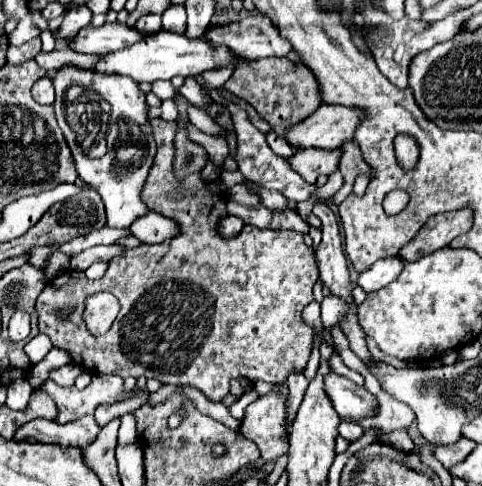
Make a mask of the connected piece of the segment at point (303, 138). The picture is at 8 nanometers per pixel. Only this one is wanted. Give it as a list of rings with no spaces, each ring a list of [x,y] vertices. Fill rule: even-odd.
[[[322,104],[314,114],[302,120],[302,124],[290,126],[284,138],[292,148],[336,150],[354,136],[360,118],[362,112],[356,108]]]

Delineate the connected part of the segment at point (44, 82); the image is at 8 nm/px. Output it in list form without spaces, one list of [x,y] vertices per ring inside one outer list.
[[[44,76],[42,80],[38,80],[32,88],[32,96],[40,102],[40,104],[52,104],[56,94],[54,94],[54,86],[52,86],[52,80],[48,76]]]

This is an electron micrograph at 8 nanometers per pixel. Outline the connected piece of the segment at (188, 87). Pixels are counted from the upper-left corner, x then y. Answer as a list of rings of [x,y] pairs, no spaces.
[[[190,76],[186,78],[184,86],[178,90],[188,102],[192,102],[196,108],[206,108],[206,104],[212,104],[212,98],[208,94],[204,94],[204,90],[196,84],[196,80]]]

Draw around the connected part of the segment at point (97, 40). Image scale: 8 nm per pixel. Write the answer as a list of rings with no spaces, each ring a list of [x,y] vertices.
[[[106,22],[100,28],[82,28],[68,46],[70,50],[80,54],[108,54],[118,48],[126,48],[138,40],[142,40],[142,34],[136,32],[136,28],[120,22]]]

